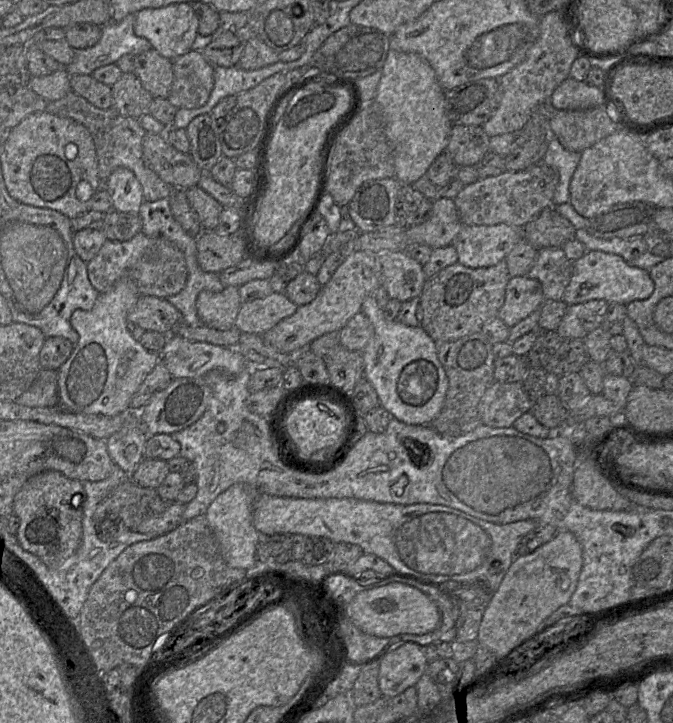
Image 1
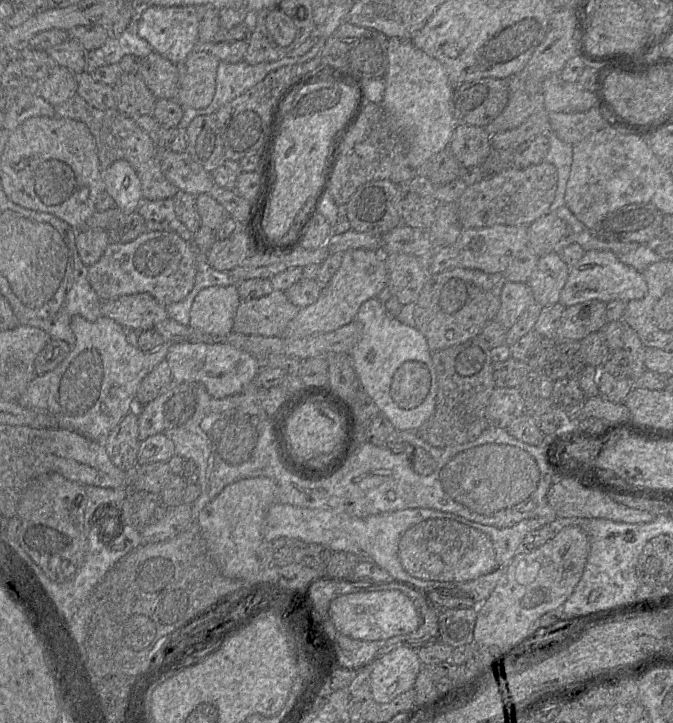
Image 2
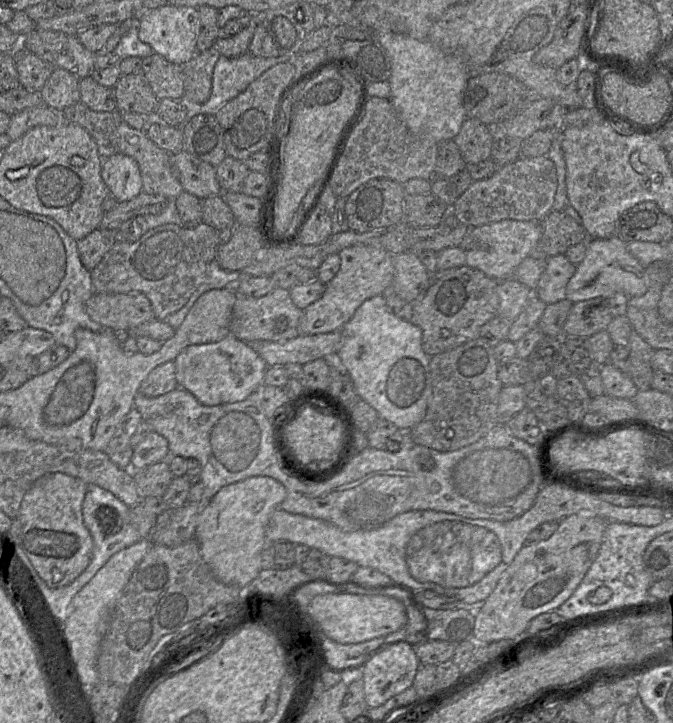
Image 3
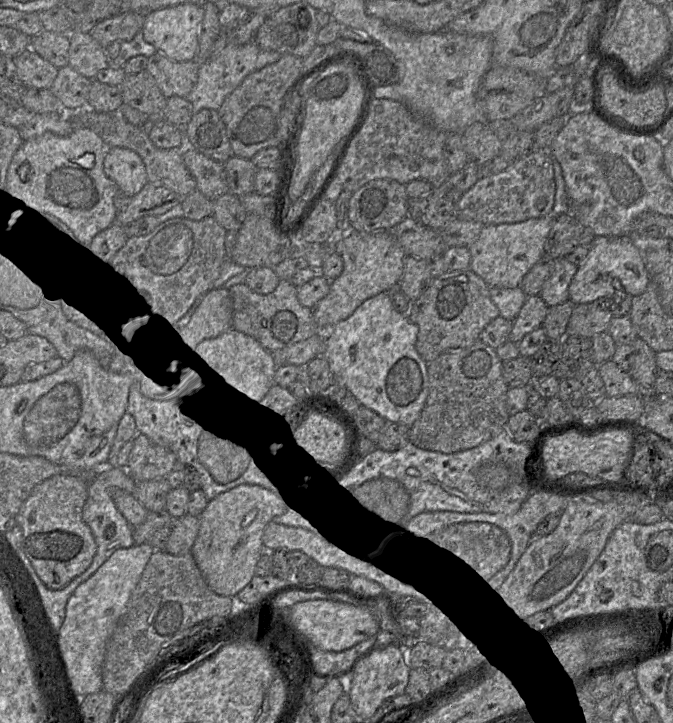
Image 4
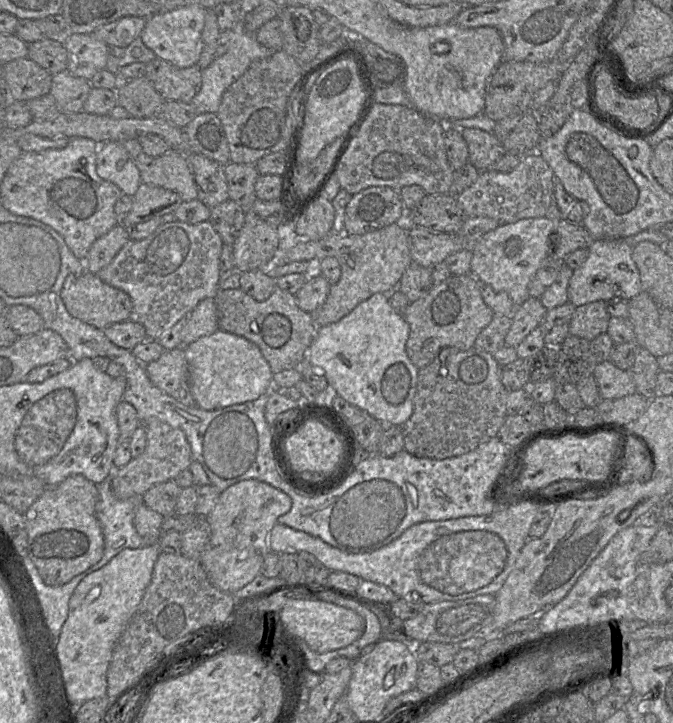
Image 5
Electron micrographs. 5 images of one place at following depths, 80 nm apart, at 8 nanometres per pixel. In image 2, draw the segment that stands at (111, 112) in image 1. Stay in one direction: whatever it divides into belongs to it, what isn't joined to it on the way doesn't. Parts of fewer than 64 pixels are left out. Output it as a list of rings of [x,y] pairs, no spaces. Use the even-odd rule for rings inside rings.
[[[78,95],[53,107],[57,116],[78,120],[88,127],[96,142],[97,155],[102,172],[114,162],[123,160],[135,169],[141,182],[144,200],[157,201],[172,199],[178,192],[178,188],[166,179],[158,164],[159,148],[154,141],[153,135],[142,130],[135,123],[134,119],[124,116],[116,108],[98,110],[90,106]]]

